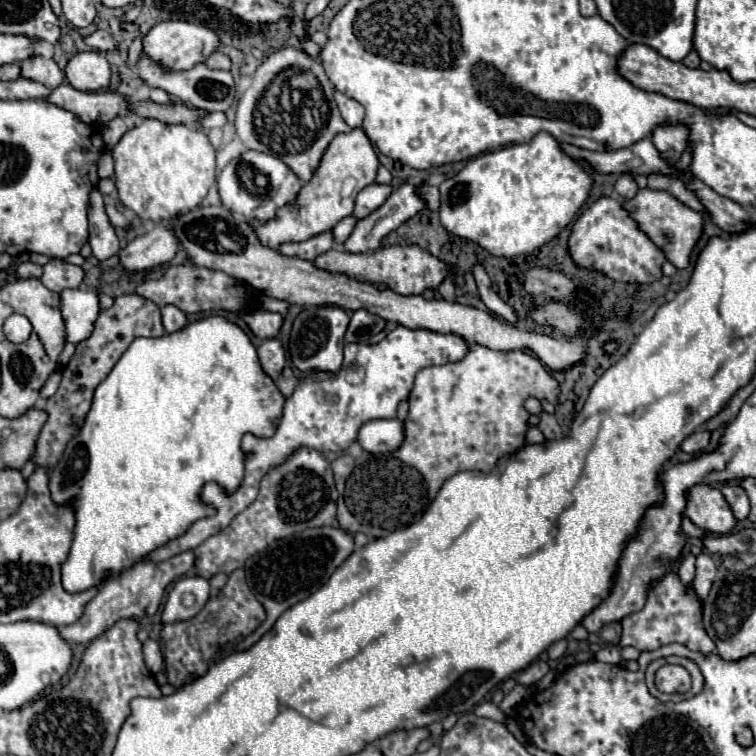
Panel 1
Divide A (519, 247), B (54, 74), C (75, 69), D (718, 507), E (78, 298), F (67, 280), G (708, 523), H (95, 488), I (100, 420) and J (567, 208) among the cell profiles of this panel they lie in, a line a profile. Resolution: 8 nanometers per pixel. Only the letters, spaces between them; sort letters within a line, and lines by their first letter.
A J
B
C
D G
E
F
H I

